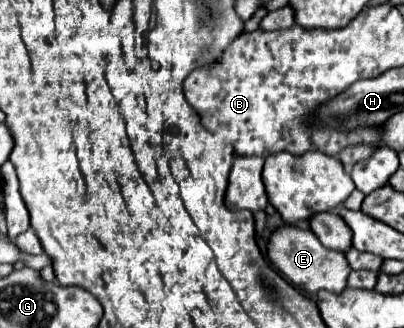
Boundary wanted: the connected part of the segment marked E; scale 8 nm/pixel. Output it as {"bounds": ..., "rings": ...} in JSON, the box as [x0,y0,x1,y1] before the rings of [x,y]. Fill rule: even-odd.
{"bounds":[268,226,352,294],"rings":[[[280,226],[274,230],[268,240],[268,259],[294,288],[306,294],[316,294],[318,290],[340,294],[346,288],[346,280],[352,270],[342,252],[322,246],[310,228],[300,226]]]}

